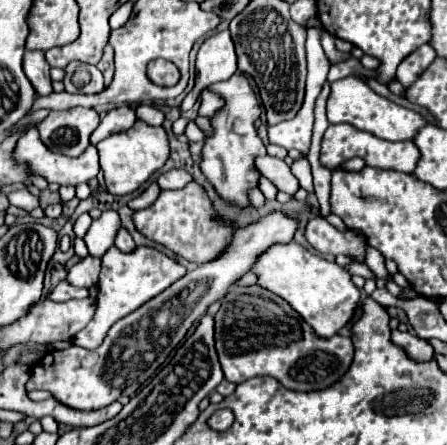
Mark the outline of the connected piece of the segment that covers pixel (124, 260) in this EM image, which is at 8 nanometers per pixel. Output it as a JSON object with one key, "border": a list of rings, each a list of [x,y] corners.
{"border":[[[115,246],[109,248],[105,252],[105,256],[101,258],[101,274],[99,274],[99,282],[97,282],[97,288],[99,288],[97,312],[95,312],[93,320],[89,322],[89,326],[85,326],[85,330],[81,330],[73,338],[73,344],[79,344],[89,350],[97,348],[103,342],[107,330],[117,320],[121,320],[129,312],[135,312],[139,306],[143,306],[153,296],[161,294],[165,288],[169,288],[173,282],[177,282],[181,276],[185,276],[185,272],[187,270],[179,262],[175,262],[173,258],[165,256],[163,252],[149,248],[149,246],[139,246],[131,254],[125,254]]]}

